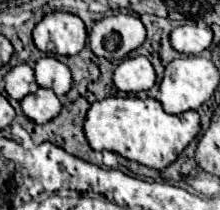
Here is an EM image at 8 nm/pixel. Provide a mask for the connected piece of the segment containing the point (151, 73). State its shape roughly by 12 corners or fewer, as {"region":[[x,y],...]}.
{"region":[[145,56],[123,60],[113,74],[121,92],[145,92],[155,70]]}

